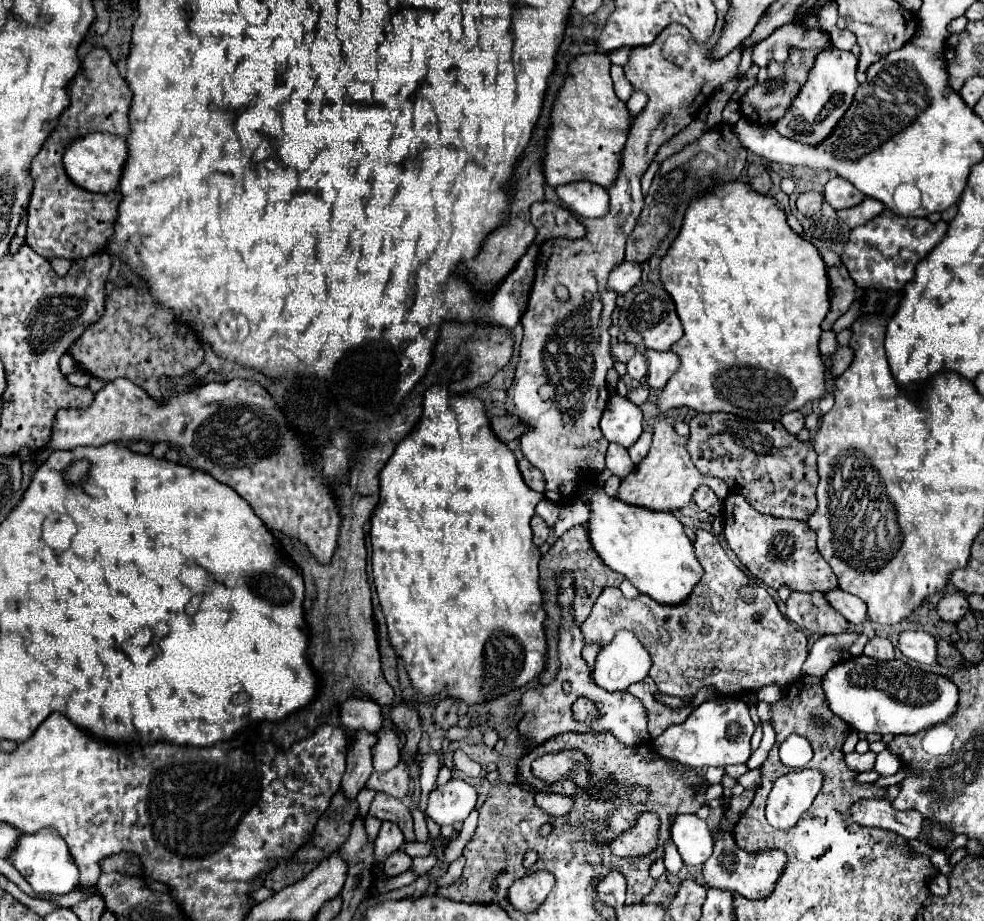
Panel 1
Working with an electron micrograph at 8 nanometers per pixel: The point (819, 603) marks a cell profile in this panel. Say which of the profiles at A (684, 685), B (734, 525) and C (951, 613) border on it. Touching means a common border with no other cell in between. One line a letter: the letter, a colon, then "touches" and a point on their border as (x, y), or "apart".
A: touches (795, 625)
B: touches (809, 591)
C: apart

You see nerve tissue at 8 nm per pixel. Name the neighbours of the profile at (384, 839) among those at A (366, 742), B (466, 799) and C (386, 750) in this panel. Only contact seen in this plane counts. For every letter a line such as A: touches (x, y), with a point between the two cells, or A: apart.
A: apart
B: apart
C: apart

